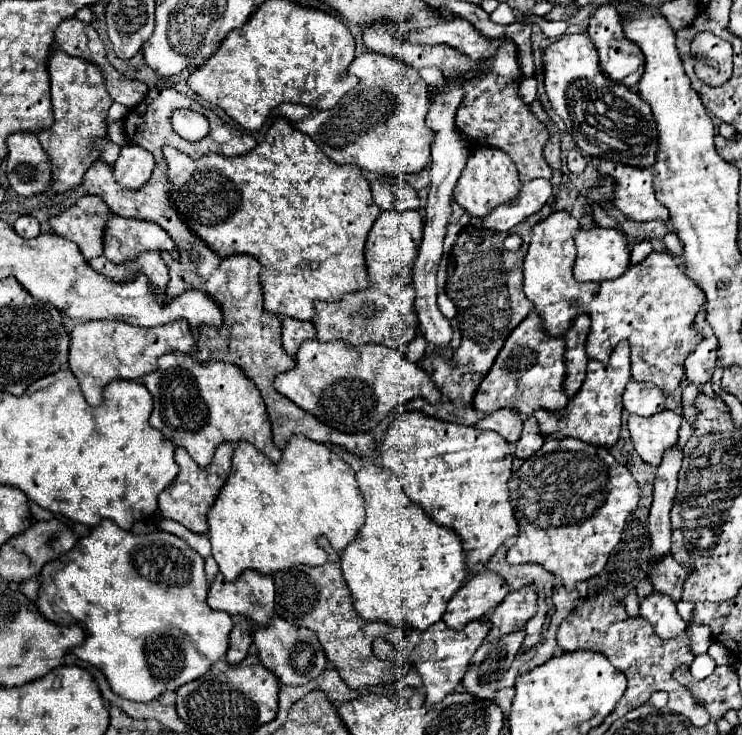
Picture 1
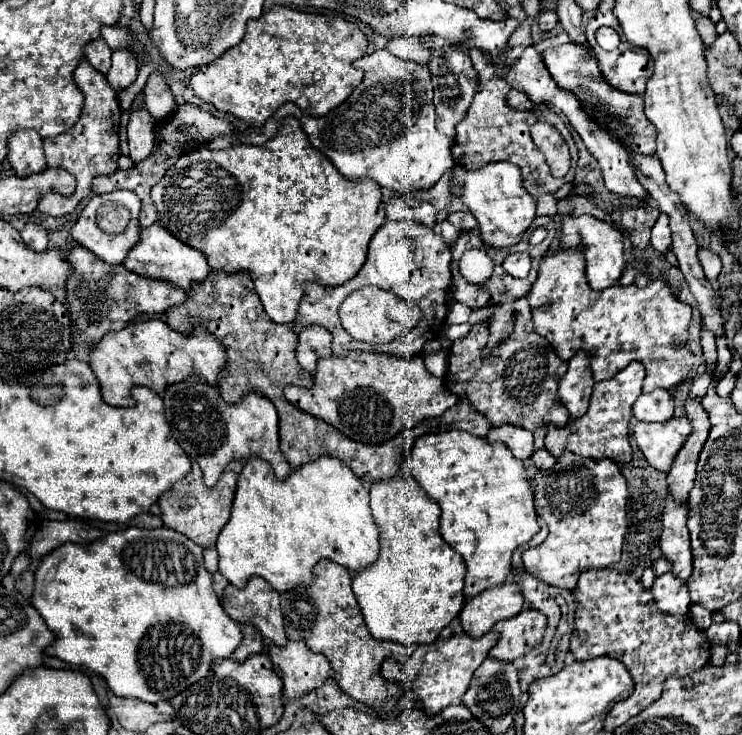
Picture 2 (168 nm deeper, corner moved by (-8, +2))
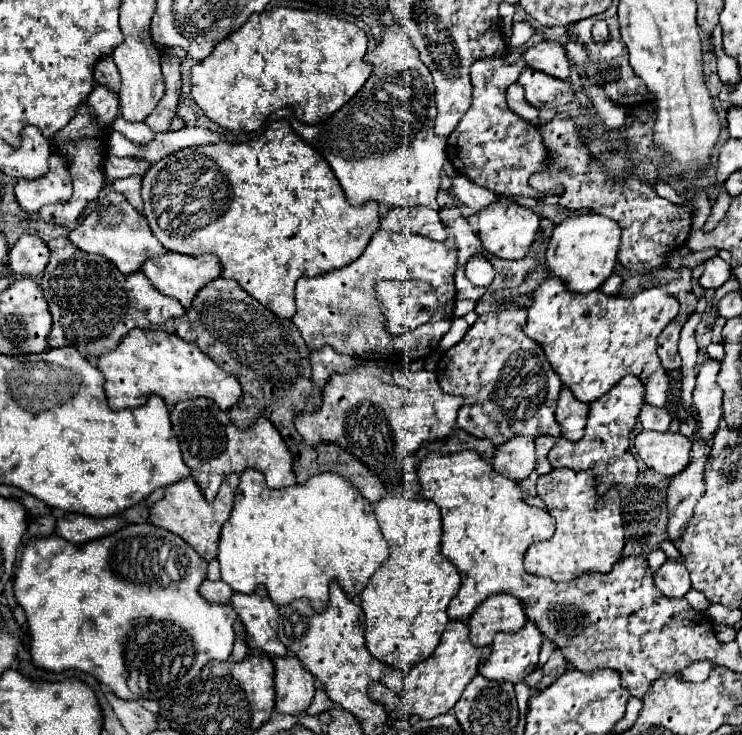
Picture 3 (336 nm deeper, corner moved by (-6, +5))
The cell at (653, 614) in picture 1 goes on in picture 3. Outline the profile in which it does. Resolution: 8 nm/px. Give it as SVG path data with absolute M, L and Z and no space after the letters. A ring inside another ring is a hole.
M665 560L665 564L655 572L655 586L667 598L683 598L691 588L689 570L683 562Z

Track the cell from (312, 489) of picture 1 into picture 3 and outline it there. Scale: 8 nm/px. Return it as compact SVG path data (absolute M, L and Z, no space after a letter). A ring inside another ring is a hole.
M245 470L241 474L241 482L239 482L239 488L237 488L237 496L235 496L235 506L233 506L233 512L231 512L231 518L223 524L223 532L221 532L221 540L219 540L219 564L221 564L221 580L227 582L235 592L243 592L243 594L249 594L249 592L255 592L255 588L259 584L263 584L269 592L269 598L275 600L277 606L285 606L293 600L299 600L299 598L307 598L313 606L315 612L321 612L327 608L327 590L329 590L329 584L335 580L343 592L347 594L347 598L355 598L361 594L361 590L367 586L369 578L373 576L373 572L389 558L389 546L379 530L379 524L375 520L375 514L373 514L373 506L369 502L363 500L363 496L357 492L357 488L353 488L353 484L349 484L349 480L343 480L341 476L335 476L333 472L325 472L325 474L319 474L319 476L313 476L305 486L289 486L289 488L281 488L281 490L271 490L267 488L265 484L265 476L259 472L259 470Z

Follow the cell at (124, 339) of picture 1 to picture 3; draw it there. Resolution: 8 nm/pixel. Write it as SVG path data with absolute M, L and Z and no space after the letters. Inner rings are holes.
M131 330L115 350L99 358L97 368L105 376L105 394L111 410L143 406L151 394L161 396L169 408L197 396L215 400L221 410L229 410L241 400L241 386L237 380L205 356L197 344L161 330Z

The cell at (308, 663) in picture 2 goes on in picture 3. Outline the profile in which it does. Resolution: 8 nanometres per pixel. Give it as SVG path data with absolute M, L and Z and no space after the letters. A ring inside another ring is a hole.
M295 656L273 658L275 662L275 710L281 714L303 714L315 694L315 678Z

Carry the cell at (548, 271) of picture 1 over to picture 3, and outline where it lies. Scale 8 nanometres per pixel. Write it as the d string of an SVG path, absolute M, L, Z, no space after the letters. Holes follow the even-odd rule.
M545 278L535 290L529 318L523 332L545 352L549 364L579 402L591 404L613 388L623 376L635 374L645 386L645 400L655 408L665 408L669 376L657 358L657 336L675 320L679 302L659 288L643 290L633 298L605 296L599 290L575 294L559 278Z

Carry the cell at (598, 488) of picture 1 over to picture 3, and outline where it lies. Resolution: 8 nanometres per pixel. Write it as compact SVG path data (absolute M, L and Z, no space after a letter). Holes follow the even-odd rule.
M557 468L537 480L537 496L545 502L547 512L557 520L557 532L547 542L531 544L525 554L525 568L541 578L551 578L553 582L569 582L587 572L609 572L613 564L621 558L625 534L621 520L621 498L617 488L607 490L605 496L597 496L595 476L591 472L573 472L569 468Z

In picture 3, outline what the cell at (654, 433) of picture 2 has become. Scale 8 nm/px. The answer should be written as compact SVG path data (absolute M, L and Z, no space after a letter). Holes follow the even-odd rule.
M643 430L635 436L635 450L649 468L663 476L675 476L691 462L691 440L681 434Z

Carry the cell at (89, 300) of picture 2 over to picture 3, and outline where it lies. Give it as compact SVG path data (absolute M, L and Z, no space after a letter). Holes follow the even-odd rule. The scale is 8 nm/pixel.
M53 238L47 246L51 256L41 278L41 290L53 316L53 326L47 336L51 348L71 346L83 358L99 358L117 348L115 344L133 328L153 330L185 314L185 308L175 298L153 288L143 272L125 276L107 258L79 250L69 238Z

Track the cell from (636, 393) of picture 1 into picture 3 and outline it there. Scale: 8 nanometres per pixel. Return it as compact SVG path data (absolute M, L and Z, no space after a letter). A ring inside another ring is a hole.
M645 404L641 414L639 414L639 422L643 424L645 430L667 432L669 424L671 424L671 416L669 416L669 412L665 408L653 408L653 406Z

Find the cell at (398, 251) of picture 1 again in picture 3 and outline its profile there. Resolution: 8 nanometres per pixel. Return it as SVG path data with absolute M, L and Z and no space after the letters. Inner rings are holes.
M379 230L367 250L349 266L337 268L315 278L299 278L295 288L297 314L293 324L301 332L303 340L311 350L323 346L335 348L339 354L363 358L363 360L383 360L395 366L407 366L411 360L425 358L433 354L439 340L447 334L453 308L455 308L455 282L453 274L457 270L457 252L441 242L433 242L425 236L405 236L395 232ZM377 280L427 280L433 284L439 308L429 320L429 326L415 328L403 336L389 336L385 332L385 320L381 320L381 304L377 304L373 292Z

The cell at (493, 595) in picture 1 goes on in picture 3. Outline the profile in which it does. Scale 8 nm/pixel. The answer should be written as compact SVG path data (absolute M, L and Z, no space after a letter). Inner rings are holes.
M497 594L487 598L469 618L471 642L479 648L491 646L497 632L519 632L527 622L521 602L507 594Z

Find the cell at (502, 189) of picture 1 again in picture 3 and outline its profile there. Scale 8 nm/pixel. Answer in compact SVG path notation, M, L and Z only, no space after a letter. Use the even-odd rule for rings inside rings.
M501 198L499 202L483 208L479 212L479 238L485 246L487 252L495 254L497 258L505 258L505 260L521 260L527 256L529 246L535 242L539 232L539 216L525 208L525 206L517 206L515 202Z

